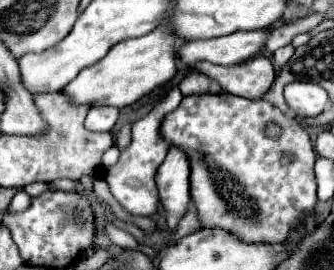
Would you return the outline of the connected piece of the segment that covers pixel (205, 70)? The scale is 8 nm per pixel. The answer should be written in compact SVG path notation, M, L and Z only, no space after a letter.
M255 57L233 67L221 67L207 61L197 61L193 65L193 71L213 77L225 93L239 95L245 99L259 99L263 93L269 91L275 79L273 65L265 57Z

